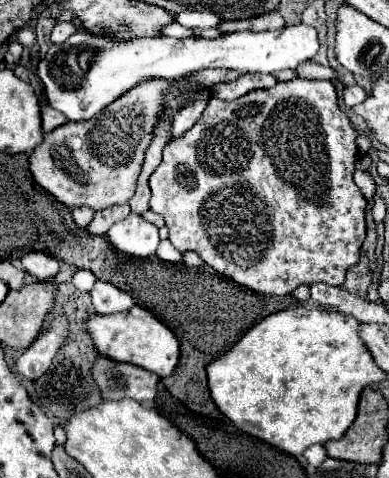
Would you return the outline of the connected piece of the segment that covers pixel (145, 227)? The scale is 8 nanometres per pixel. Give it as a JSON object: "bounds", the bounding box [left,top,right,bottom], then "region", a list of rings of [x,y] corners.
{"bounds":[106,213,160,257],"region":[[[130,213],[126,219],[112,225],[106,237],[114,249],[134,257],[152,257],[160,243],[158,227],[138,213]]]}

